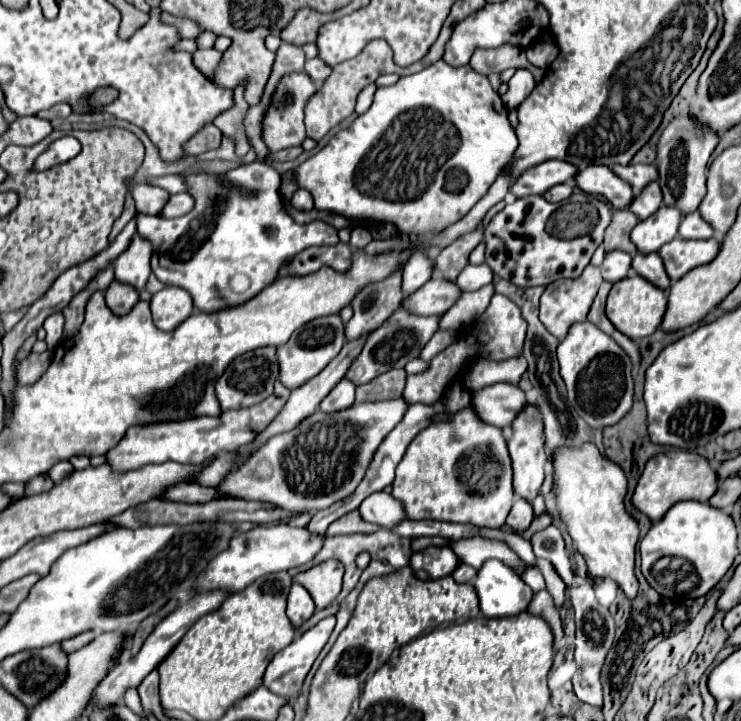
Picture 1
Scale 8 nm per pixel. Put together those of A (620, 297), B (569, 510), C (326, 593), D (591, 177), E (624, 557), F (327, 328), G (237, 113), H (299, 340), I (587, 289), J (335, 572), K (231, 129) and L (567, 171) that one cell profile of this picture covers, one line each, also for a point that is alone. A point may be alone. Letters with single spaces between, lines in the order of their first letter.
A
B E
C J
D
F H
G K
I
L

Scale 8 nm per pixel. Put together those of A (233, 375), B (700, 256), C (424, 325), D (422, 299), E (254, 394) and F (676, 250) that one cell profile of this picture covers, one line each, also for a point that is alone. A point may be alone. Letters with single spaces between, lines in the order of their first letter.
A E
B F
C
D

